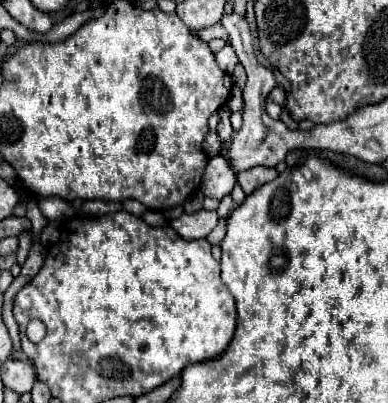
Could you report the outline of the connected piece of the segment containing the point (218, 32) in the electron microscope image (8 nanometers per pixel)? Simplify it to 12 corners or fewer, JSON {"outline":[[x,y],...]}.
{"outline":[[216,24],[197,32],[197,37],[205,42],[220,38],[230,43],[225,28]]}

